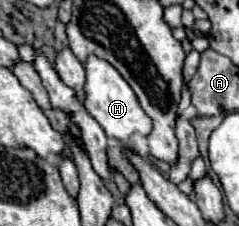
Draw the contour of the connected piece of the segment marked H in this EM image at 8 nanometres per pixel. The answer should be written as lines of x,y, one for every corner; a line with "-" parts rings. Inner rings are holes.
90,55
84,67
86,67
86,85
84,85
86,101
84,101
84,109
100,123
106,137
114,137
120,143
126,143
130,139
130,135
134,135
134,133
148,135
152,131
152,119
144,113
144,109
138,103
136,93
124,81
124,77
108,61
104,61
96,55

